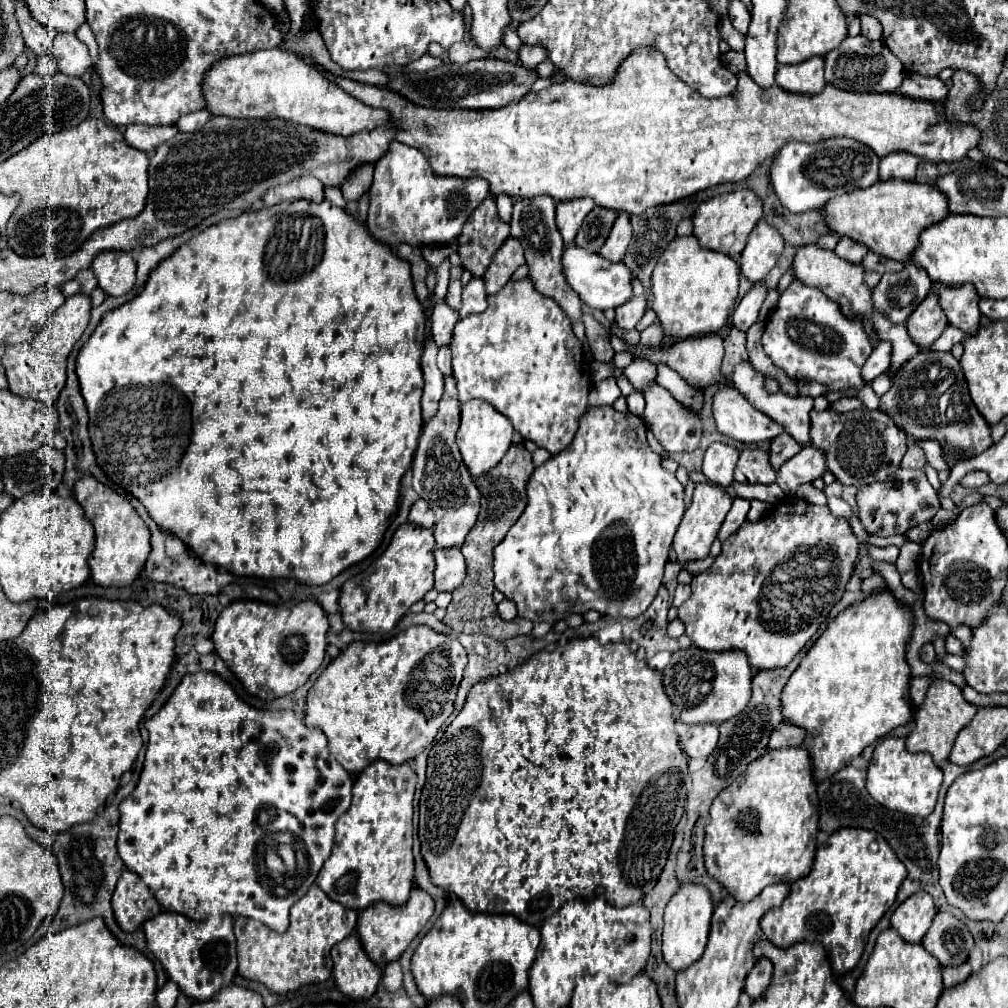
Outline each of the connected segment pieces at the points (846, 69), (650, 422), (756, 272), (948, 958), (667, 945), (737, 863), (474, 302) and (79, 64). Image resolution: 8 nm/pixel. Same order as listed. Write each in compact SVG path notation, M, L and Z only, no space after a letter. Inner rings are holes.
M862 35L846 37L838 49L830 51L824 57L824 63L826 63L826 83L844 91L896 93L904 79L904 67L900 59L884 45L884 41L870 41Z
M658 383L650 385L644 393L646 409L642 419L646 421L646 427L654 433L654 437L660 441L664 451L668 453L684 453L684 451L696 451L702 437L702 419L690 411L686 411L664 387Z
M758 223L750 233L746 247L740 255L740 273L750 283L760 283L776 265L784 249L782 237L768 223Z
M936 913L922 945L940 961L942 967L956 967L966 963L974 939L960 919L950 913Z
M684 885L678 889L678 893L670 899L666 911L664 911L664 931L662 931L662 955L664 961L674 969L682 971L696 963L708 943L708 931L710 931L710 919L712 919L712 899L706 887L698 885Z
M802 747L774 749L752 761L746 771L726 787L710 807L710 823L704 839L706 873L716 879L730 897L746 903L752 901L764 887L780 881L796 881L810 873L818 835L818 799L816 781L808 751Z
M474 277L462 293L462 309L460 309L460 317L472 315L472 313L482 313L488 303L486 303L486 285L482 283L482 279Z
M58 33L54 39L52 55L58 61L58 69L70 77L82 77L92 69L92 59L86 45L74 33Z

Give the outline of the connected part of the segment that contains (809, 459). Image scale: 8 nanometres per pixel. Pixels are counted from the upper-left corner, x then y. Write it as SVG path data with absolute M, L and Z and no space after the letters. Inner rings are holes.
M806 445L798 455L794 455L780 467L778 485L786 495L794 495L800 485L812 483L814 479L822 477L824 471L826 471L824 455L818 453L816 447Z

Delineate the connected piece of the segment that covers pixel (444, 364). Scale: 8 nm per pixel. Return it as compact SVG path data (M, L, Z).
M440 347L440 349L438 349L438 369L440 369L444 375L452 375L450 347Z

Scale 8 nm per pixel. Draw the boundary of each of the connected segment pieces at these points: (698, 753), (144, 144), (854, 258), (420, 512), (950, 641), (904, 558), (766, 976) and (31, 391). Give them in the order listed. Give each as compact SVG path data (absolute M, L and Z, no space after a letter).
M690 725L686 735L680 737L680 747L688 759L708 757L718 741L718 727L716 725Z
M134 125L134 127L126 129L124 139L130 147L140 149L144 153L150 153L158 145L162 145L164 141L172 139L176 133L178 133L176 127L142 127L142 125Z
M840 237L834 253L846 261L852 261L852 263L862 263L864 255L868 253L868 247L864 247L862 243L850 239L850 237Z
M418 499L410 509L410 523L420 527L434 527L434 513L430 511L428 503L424 499Z
M951 634L945 639L945 647L949 654L964 656L964 648L961 641Z
M907 542L900 547L900 555L896 561L897 571L903 574L916 568L920 555L922 555L922 546L916 542Z
M762 957L762 959L756 961L756 965L752 967L750 975L746 977L744 991L752 999L758 999L766 991L766 987L770 985L770 979L772 979L772 963L770 963L770 959Z
M72 295L50 317L48 325L32 341L8 345L2 357L2 365L6 369L6 379L8 379L8 389L18 397L36 399L50 407L58 399L66 383L66 359L74 343L82 337L88 321L90 321L90 297Z

